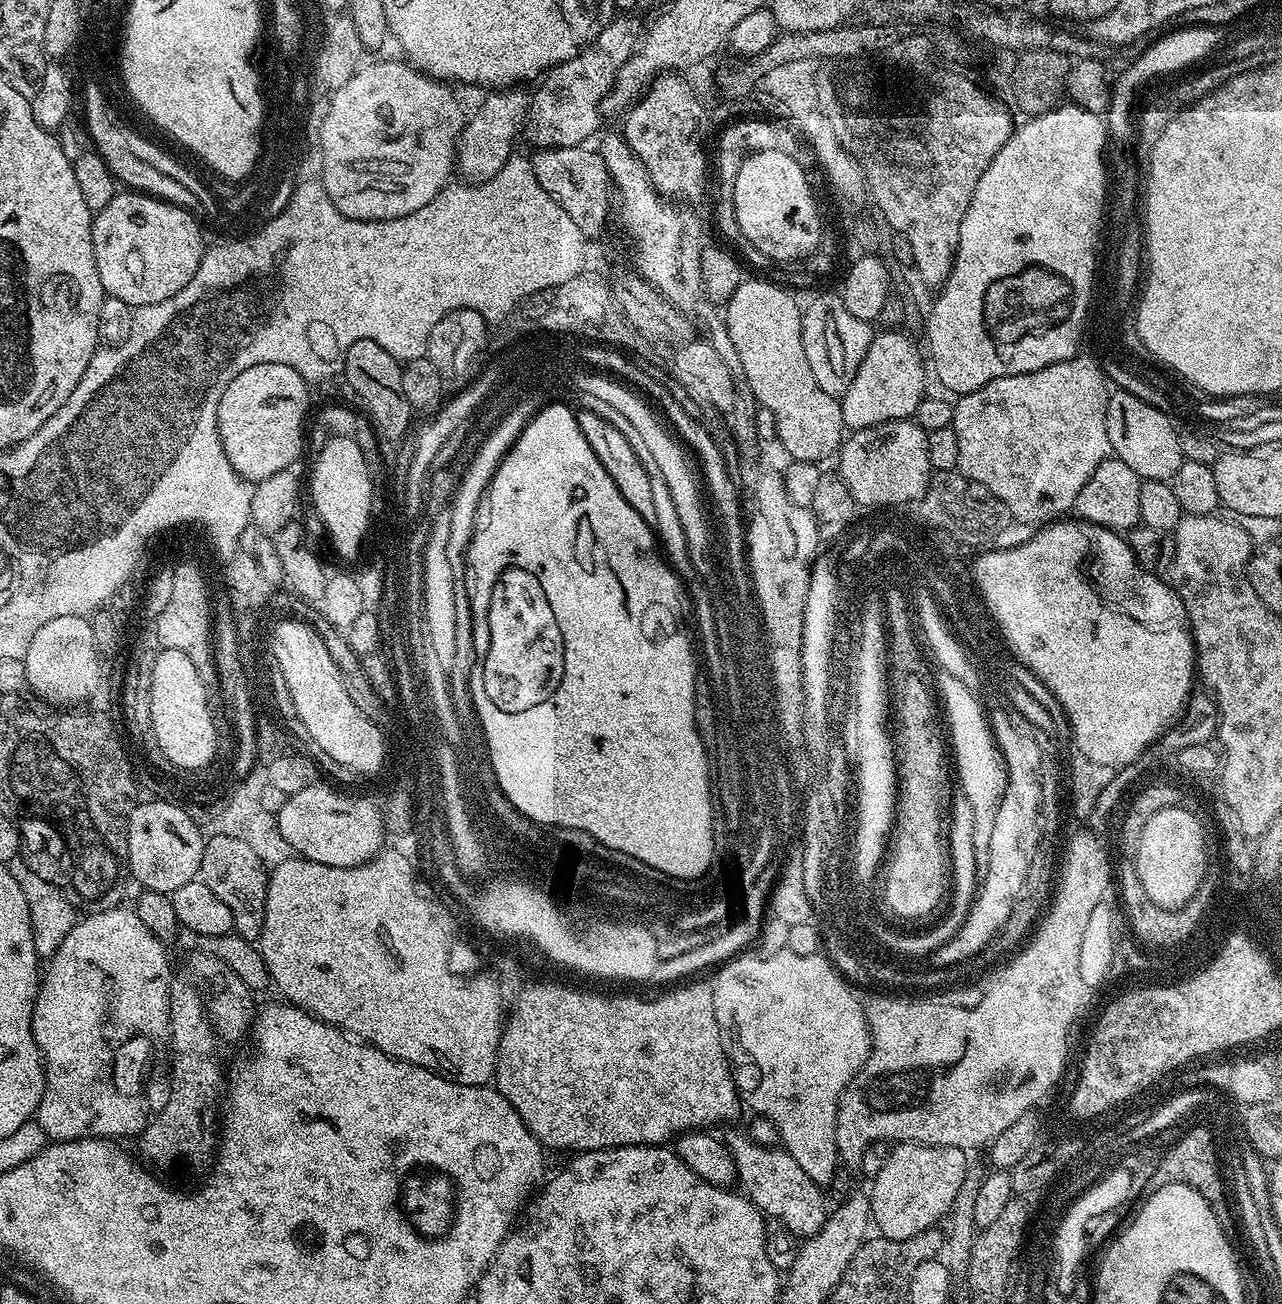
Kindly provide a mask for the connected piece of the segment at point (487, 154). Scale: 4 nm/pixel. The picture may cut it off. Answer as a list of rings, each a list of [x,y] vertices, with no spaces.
[[[500,90],[495,94],[488,94],[477,106],[476,113],[469,120],[467,117],[456,146],[455,163],[465,181],[483,182],[494,178],[494,174],[498,174],[509,156],[513,155],[512,139],[521,131],[530,103],[529,93],[518,91],[522,90]]]

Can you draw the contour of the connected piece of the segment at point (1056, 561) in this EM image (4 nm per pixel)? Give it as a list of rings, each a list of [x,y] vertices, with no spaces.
[[[1052,522],[1047,526],[1041,527],[1038,534],[1032,534],[1027,540],[1032,543],[1032,548],[1028,548],[1028,558],[1032,552],[1032,564],[1026,564],[1026,550],[1020,560],[1020,564],[1010,564],[1014,558],[999,556],[996,551],[988,550],[976,557],[974,563],[974,583],[975,591],[982,598],[988,599],[993,612],[998,615],[993,620],[996,628],[1004,640],[1004,647],[1015,657],[1018,664],[1024,665],[1036,676],[1037,681],[1052,692],[1052,696],[1057,700],[1062,712],[1068,715],[1067,723],[1076,727],[1071,737],[1079,737],[1080,745],[1083,745],[1084,752],[1091,756],[1093,760],[1108,761],[1109,764],[1116,761],[1126,761],[1129,758],[1138,758],[1145,755],[1146,750],[1156,739],[1165,735],[1166,729],[1181,715],[1180,700],[1185,700],[1184,692],[1191,695],[1194,691],[1194,673],[1197,671],[1196,650],[1192,643],[1192,637],[1185,630],[1171,630],[1165,633],[1154,629],[1148,629],[1146,626],[1138,623],[1134,618],[1125,615],[1123,611],[1115,607],[1107,608],[1100,601],[1101,593],[1090,583],[1085,569],[1076,570],[1076,565],[1084,566],[1084,561],[1080,558],[1080,547],[1084,548],[1084,540],[1080,540],[1080,533],[1076,529],[1069,528],[1066,522]]]

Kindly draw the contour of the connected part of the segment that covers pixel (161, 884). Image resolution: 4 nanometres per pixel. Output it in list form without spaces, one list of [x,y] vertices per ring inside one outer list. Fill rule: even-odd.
[[[164,804],[140,808],[132,818],[132,847],[128,849],[128,871],[141,889],[171,894],[178,886],[197,879],[206,837],[185,812]]]

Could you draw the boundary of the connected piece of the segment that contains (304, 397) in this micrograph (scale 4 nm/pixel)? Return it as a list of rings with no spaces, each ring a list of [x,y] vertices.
[[[262,362],[258,366],[250,366],[250,370],[242,370],[242,374],[238,374],[238,378],[226,386],[222,402],[218,402],[218,430],[226,458],[243,480],[259,482],[297,463],[296,459],[304,448],[304,440],[306,444],[304,419],[308,416],[308,388],[309,381],[298,374],[298,370],[278,362]]]

